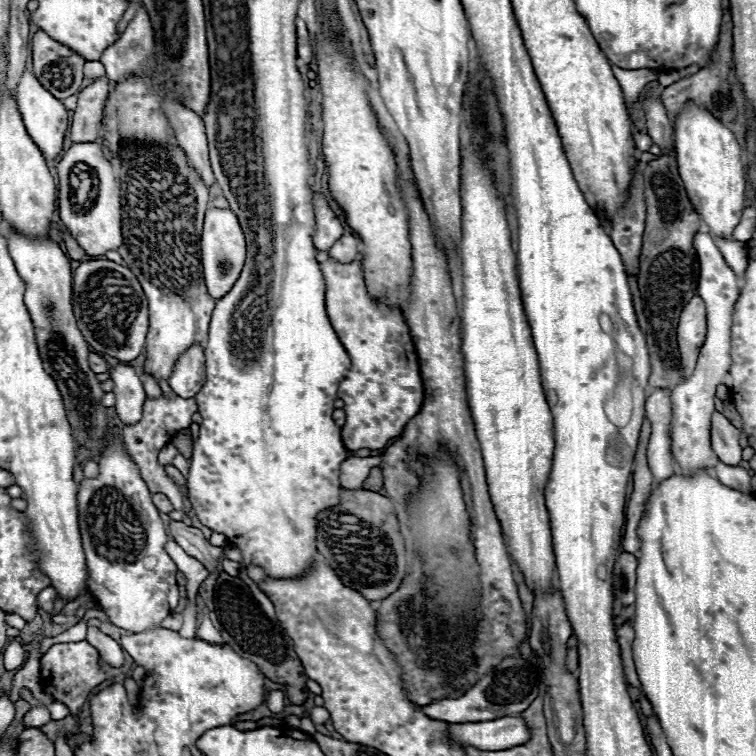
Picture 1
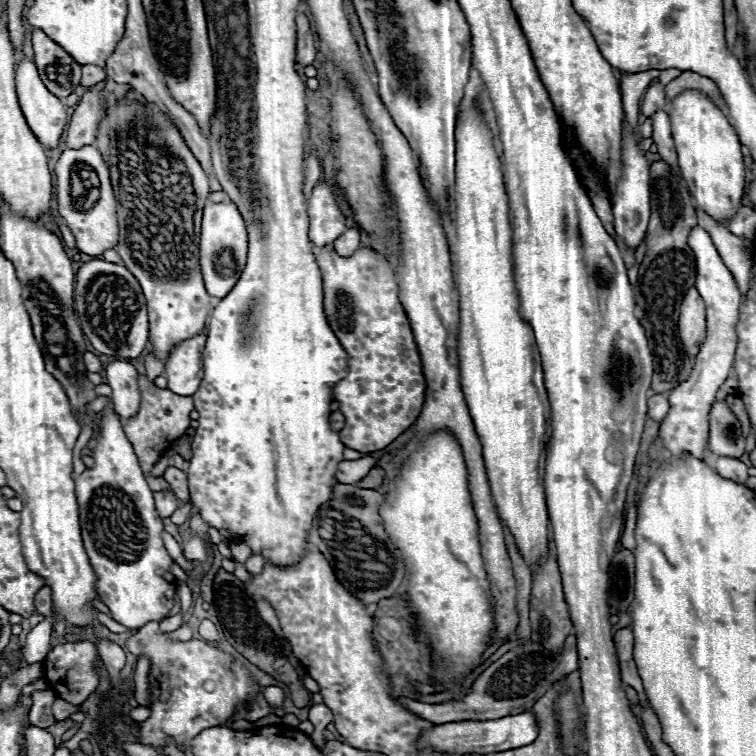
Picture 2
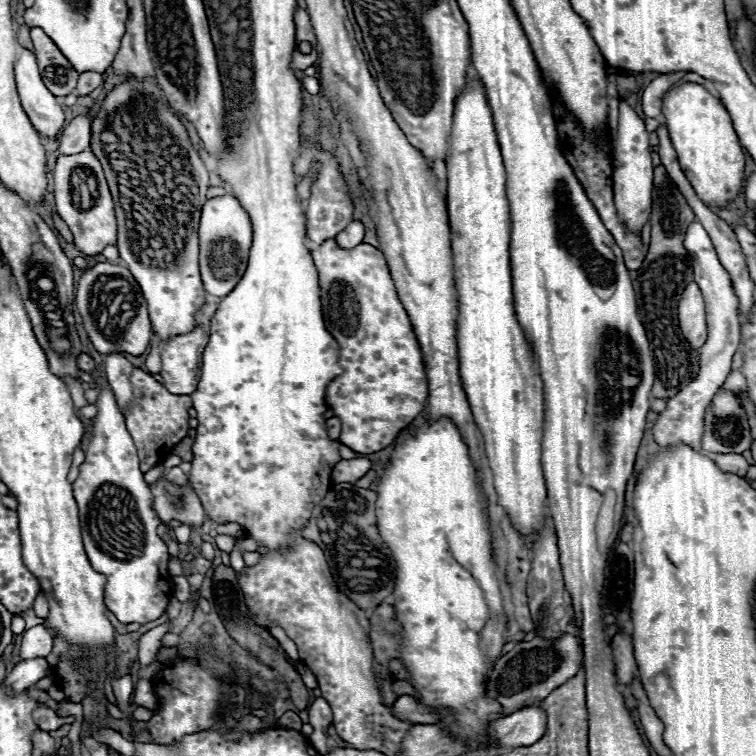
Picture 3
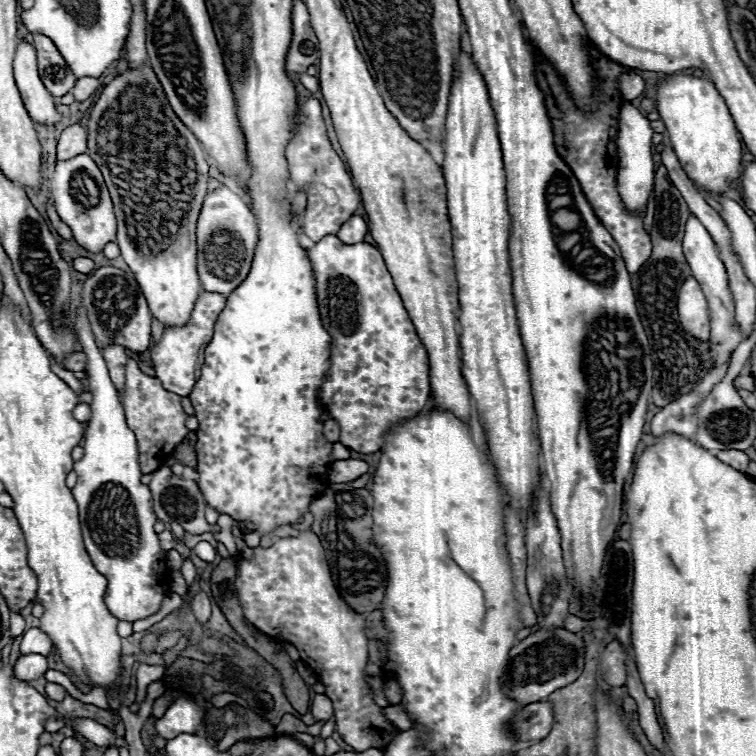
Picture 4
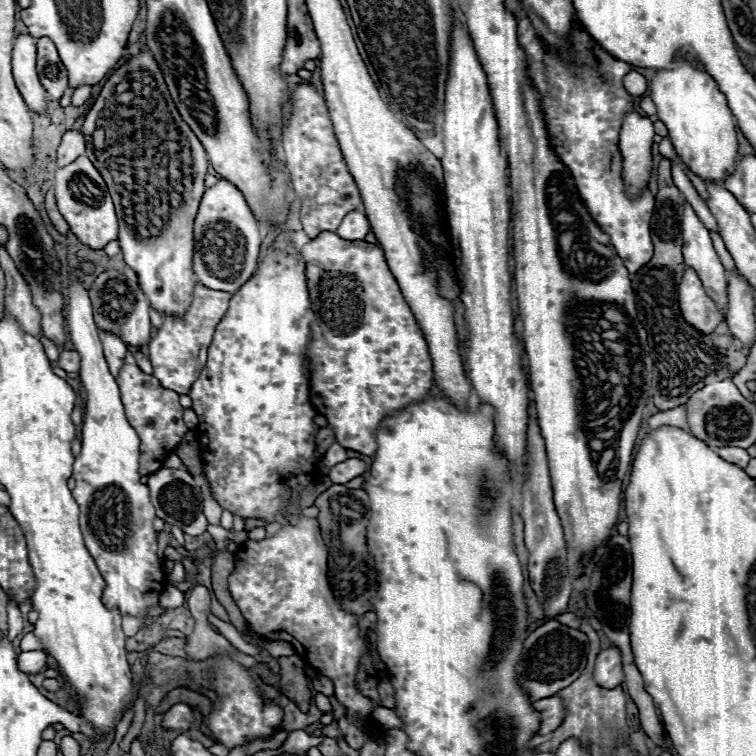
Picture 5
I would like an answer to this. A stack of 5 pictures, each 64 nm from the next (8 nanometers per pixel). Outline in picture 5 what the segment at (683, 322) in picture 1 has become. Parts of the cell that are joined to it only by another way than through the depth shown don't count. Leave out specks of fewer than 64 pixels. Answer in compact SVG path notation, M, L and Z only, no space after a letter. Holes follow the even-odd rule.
M694 268L684 270L682 282L678 286L678 304L684 320L704 334L714 332L714 328L722 322L722 310L706 294Z

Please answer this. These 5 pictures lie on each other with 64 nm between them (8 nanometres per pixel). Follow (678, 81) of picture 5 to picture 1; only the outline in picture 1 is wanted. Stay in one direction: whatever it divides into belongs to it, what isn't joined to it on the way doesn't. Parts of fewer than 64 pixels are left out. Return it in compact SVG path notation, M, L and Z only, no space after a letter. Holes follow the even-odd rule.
M688 100L676 116L674 140L678 154L678 172L684 180L692 206L710 226L712 234L732 238L732 230L740 222L746 190L746 172L740 160L742 148L736 136L710 110Z

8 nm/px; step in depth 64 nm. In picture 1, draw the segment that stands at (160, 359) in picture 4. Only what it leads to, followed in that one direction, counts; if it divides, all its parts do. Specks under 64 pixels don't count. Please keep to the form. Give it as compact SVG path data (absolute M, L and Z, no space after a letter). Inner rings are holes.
M192 344L178 356L168 382L174 394L182 398L192 398L200 392L204 384L204 350L200 344Z

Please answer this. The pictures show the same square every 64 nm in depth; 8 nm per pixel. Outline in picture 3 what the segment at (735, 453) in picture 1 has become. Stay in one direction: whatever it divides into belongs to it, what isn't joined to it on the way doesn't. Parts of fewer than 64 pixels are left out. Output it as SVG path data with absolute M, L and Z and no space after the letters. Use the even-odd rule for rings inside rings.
M720 388L706 408L702 448L706 452L738 452L742 454L752 444L752 434L744 408L738 396Z

